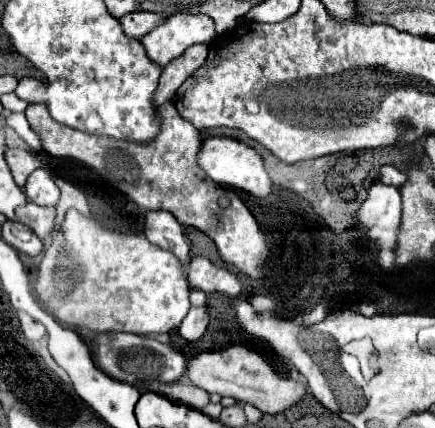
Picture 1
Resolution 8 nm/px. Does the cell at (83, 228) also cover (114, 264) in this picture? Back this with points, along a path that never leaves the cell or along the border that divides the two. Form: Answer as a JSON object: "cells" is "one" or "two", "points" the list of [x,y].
{"cells":"one","points":[[95,250]]}

